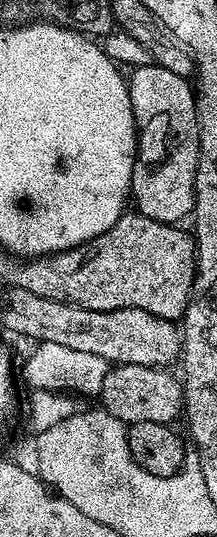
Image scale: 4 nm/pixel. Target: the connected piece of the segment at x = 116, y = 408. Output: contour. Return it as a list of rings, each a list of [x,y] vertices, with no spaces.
[[[116,365],[108,369],[105,384],[101,391],[101,406],[117,420],[132,422],[174,423],[174,418],[184,413],[183,384],[178,377],[171,375],[170,369],[161,366]]]

